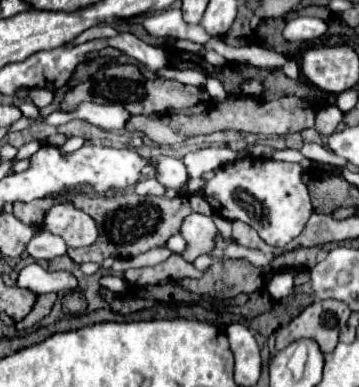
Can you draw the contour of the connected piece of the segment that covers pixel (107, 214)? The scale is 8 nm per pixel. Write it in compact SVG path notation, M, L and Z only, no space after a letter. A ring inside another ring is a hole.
M123 192L115 196L97 196L91 200L85 198L85 202L77 206L83 208L99 224L99 236L95 244L67 252L75 264L83 264L83 262L101 264L105 258L139 256L151 248L167 244L171 236L179 234L179 228L189 214L193 212L199 212L205 216L213 214L213 208L205 202L203 194L181 194L177 198L165 198L165 196L139 196L135 192ZM143 204L145 204L145 210L139 210L143 208Z

